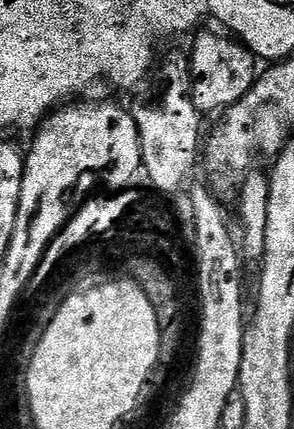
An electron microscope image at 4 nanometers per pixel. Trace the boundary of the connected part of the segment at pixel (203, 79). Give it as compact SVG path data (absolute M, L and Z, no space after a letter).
M212 29L195 34L196 42L192 45L192 53L190 52L193 101L204 115L215 109L226 111L230 106L239 103L252 90L258 76L258 59L253 53L227 32Z

